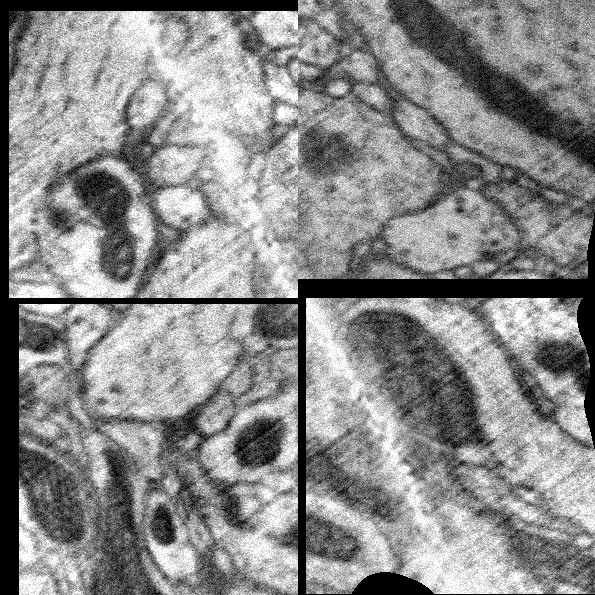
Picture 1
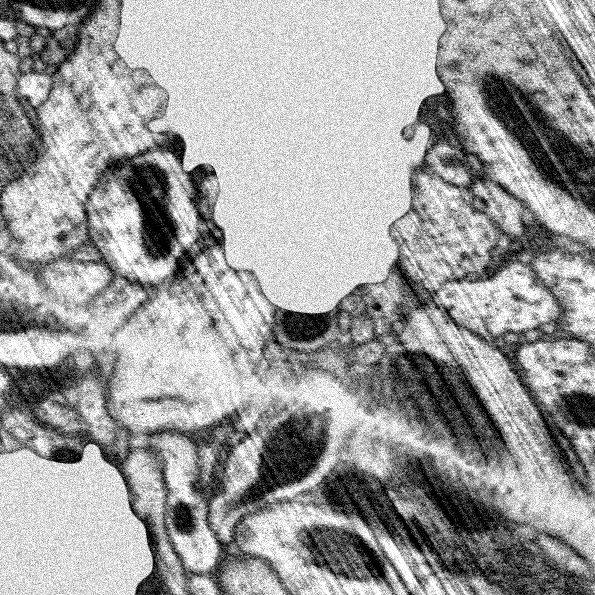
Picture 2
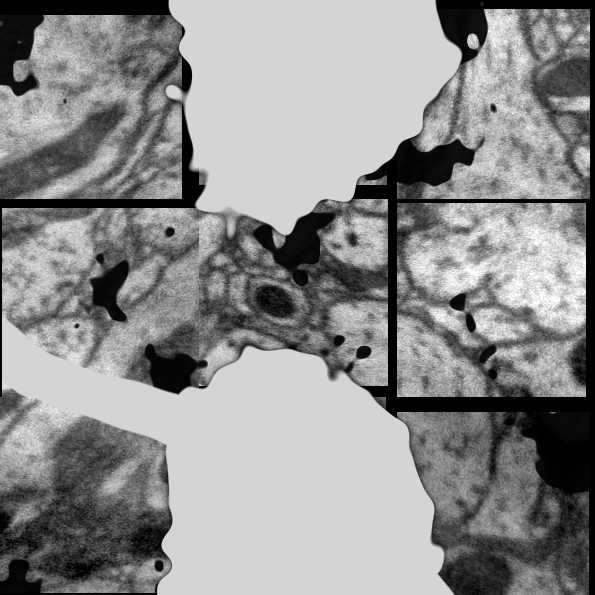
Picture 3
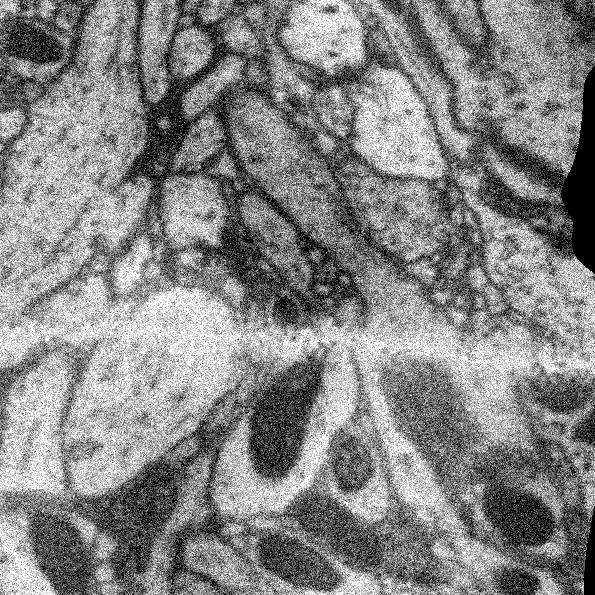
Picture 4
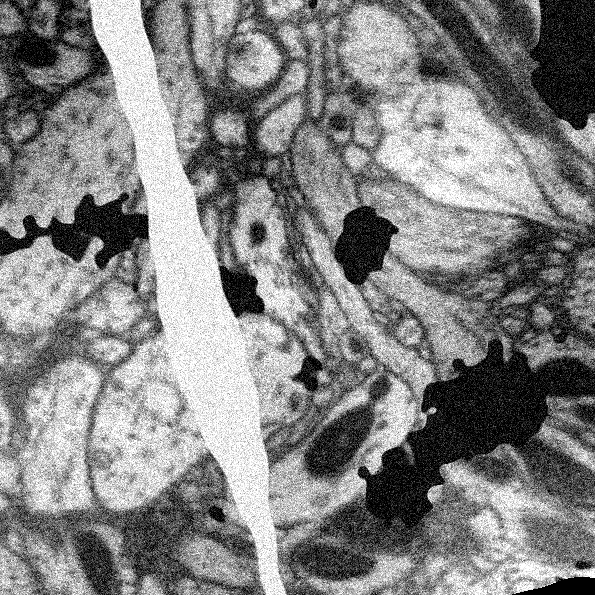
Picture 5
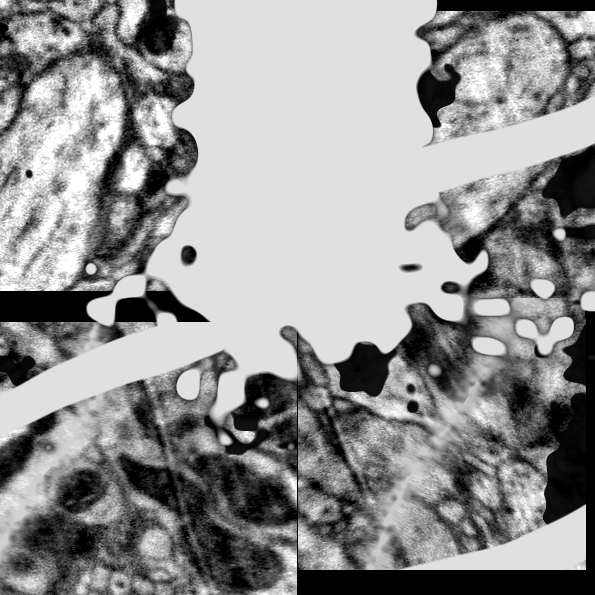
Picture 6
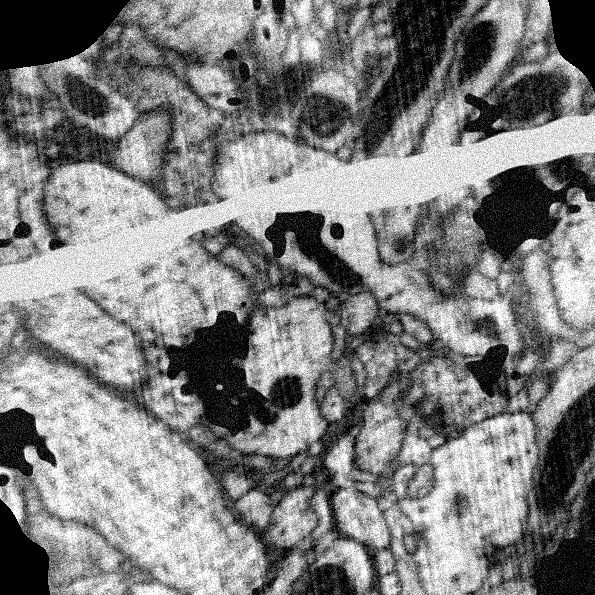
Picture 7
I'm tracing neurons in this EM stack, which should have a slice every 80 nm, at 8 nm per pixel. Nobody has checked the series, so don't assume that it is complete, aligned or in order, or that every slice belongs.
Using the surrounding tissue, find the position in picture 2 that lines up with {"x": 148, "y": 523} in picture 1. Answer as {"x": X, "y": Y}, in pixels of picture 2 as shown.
{"x": 173, "y": 525}

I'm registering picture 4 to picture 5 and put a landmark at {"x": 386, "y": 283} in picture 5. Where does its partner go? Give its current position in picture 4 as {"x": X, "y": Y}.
{"x": 347, "y": 262}

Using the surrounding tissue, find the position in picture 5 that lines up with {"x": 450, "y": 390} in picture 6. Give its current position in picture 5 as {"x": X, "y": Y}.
{"x": 561, "y": 174}

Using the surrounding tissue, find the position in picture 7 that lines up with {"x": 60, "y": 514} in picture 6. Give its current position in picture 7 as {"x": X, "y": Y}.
{"x": 299, "y": 106}

